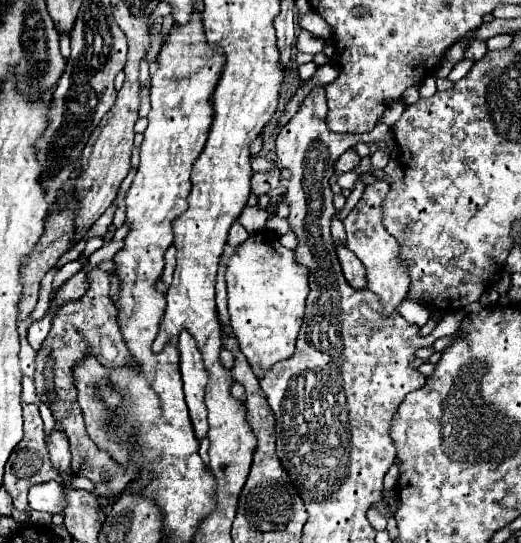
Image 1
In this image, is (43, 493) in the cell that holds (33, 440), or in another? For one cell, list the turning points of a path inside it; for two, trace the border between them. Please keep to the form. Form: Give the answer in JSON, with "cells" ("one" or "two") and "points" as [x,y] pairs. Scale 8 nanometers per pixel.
{"cells":"two","points":[[29,507],[27,497],[29,491],[31,491],[33,487],[36,487],[38,484],[61,480]]}

